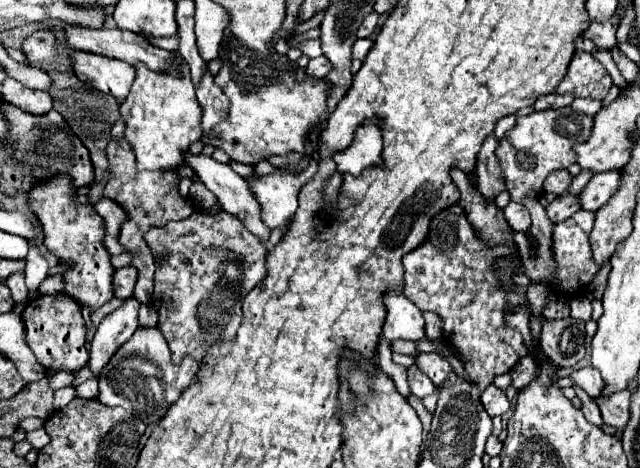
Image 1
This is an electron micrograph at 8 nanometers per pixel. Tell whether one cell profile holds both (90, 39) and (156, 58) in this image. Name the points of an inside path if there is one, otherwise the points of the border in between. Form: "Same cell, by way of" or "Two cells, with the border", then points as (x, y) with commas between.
Same cell, by way of (124, 46)

